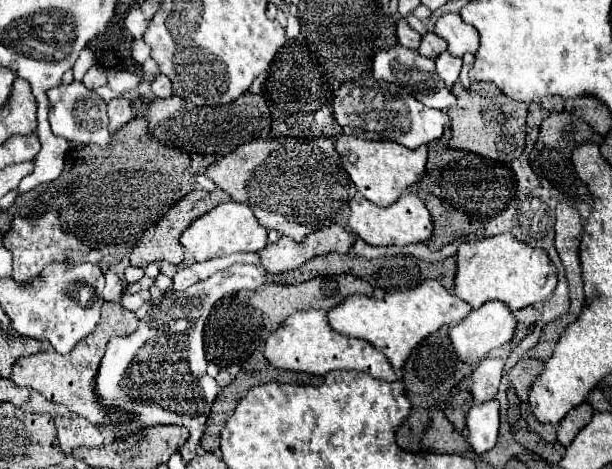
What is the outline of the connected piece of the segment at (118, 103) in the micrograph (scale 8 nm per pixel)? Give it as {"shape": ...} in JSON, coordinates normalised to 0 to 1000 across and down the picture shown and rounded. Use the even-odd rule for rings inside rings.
{"shape":[[[186,209],[176,217],[176,252],[180,252],[180,286],[186,286],[196,269],[219,252],[216,217],[209,209]]]}

